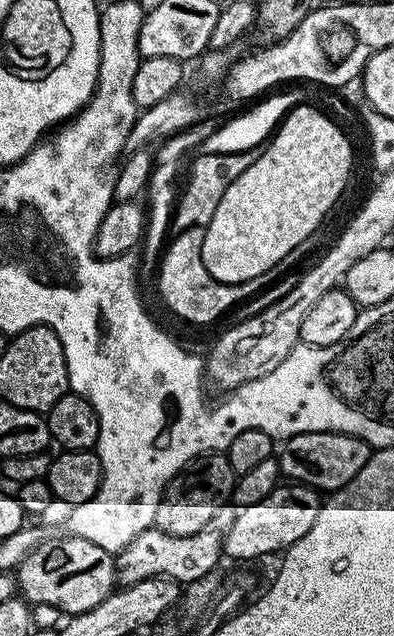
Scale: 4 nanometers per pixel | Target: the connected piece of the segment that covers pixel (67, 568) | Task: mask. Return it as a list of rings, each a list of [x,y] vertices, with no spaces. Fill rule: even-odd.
[[[69,534],[63,537],[63,540],[46,540],[43,544],[41,541],[29,552],[16,569],[16,588],[31,605],[47,604],[66,612],[67,617],[78,616],[92,610],[92,606],[100,606],[100,602],[115,591],[114,556],[96,546],[96,542]]]

